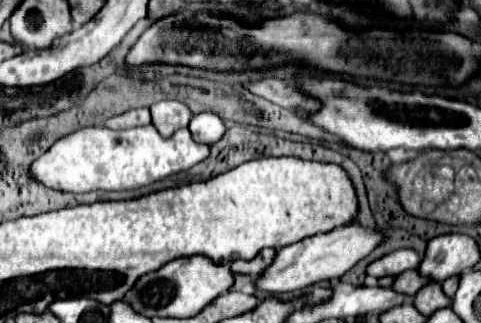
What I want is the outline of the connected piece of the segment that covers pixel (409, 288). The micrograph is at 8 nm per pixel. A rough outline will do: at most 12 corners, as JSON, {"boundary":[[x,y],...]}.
{"boundary":[[417,270],[397,276],[391,290],[415,296],[429,280]]}

